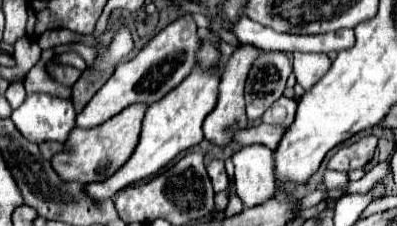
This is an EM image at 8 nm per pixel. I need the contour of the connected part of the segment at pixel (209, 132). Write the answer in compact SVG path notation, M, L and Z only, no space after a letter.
M241 44L225 62L223 72L221 72L221 82L219 82L219 98L217 98L217 106L211 110L211 114L207 114L205 122L203 122L203 134L209 142L217 144L217 146L225 146L227 142L231 142L231 130L235 130L235 126L247 126L247 116L245 116L245 80L247 74L253 66L253 62L259 58L261 50L251 46L251 44Z

